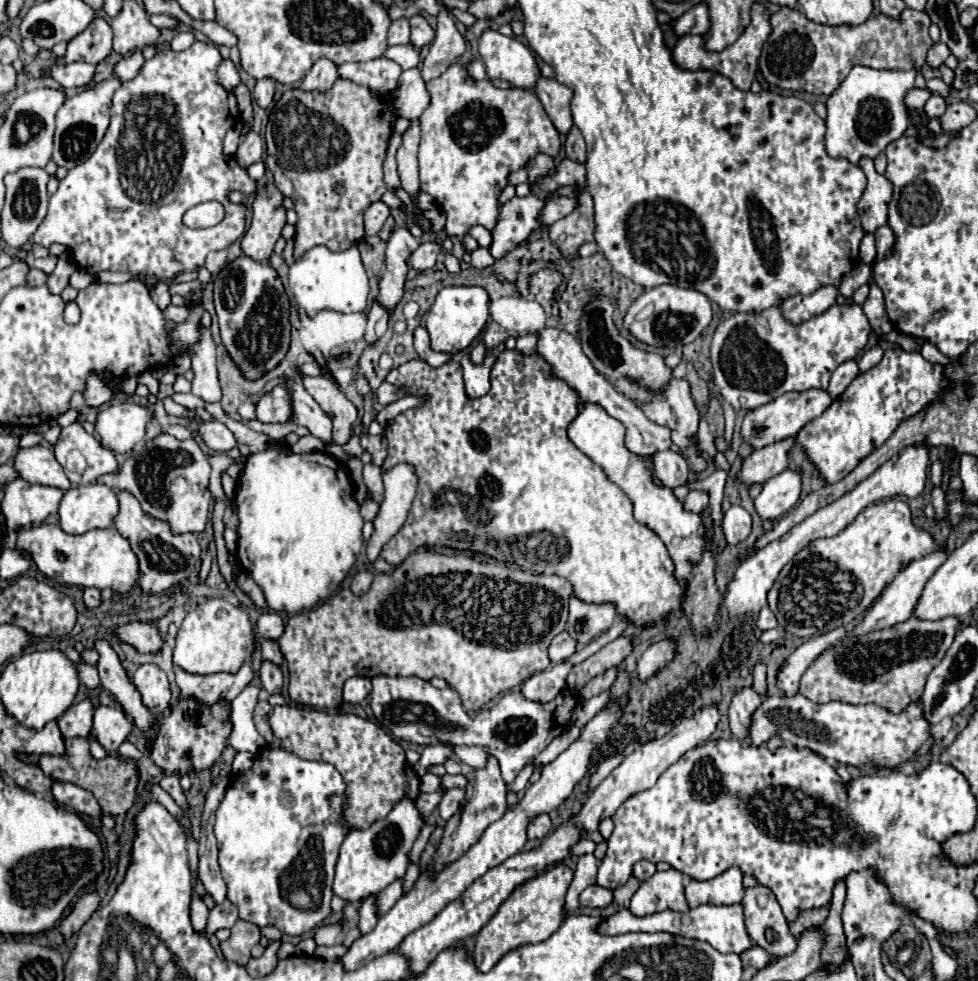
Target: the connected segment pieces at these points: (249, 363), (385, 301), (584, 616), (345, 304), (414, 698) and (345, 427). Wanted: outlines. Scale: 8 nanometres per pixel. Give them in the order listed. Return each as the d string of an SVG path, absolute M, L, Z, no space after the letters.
M244 254L228 262L214 278L214 306L222 342L248 378L262 376L284 358L290 346L290 302L276 270L268 262L258 262Z
M398 228L392 232L386 248L386 270L380 278L380 294L378 304L386 308L390 314L396 304L404 296L404 284L408 274L408 256L420 246L420 240L416 240L406 228Z
M572 596L566 632L578 644L588 644L594 640L594 636L606 632L612 626L614 618L616 618L614 604L588 604Z
M352 244L352 248L344 252L332 252L328 248L312 246L300 260L296 260L290 266L288 272L290 290L294 294L294 302L298 308L302 308L310 318L314 318L322 310L336 310L342 314L350 312L364 312L366 300L368 300L368 276L362 266L358 244Z
M374 676L370 696L378 724L392 736L424 746L450 742L460 762L472 768L484 768L486 758L492 754L498 758L502 778L508 786L514 782L518 772L536 758L538 752L542 752L556 736L560 736L570 726L570 718L576 708L576 696L568 688L564 688L554 700L544 704L528 702L518 690L514 690L504 694L496 706L486 708L476 716L468 716L456 690L434 688L426 680L420 680L416 676Z
M294 368L298 372L298 376L302 378L304 388L308 390L308 394L320 404L320 408L324 408L324 412L334 414L334 428L332 428L332 444L344 446L350 436L352 436L352 424L358 416L356 408L352 406L352 402L338 390L336 382L328 376L304 376L298 368Z

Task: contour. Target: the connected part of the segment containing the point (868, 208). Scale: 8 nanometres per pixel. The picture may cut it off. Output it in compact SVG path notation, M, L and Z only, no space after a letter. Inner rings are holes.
M866 156L864 160L860 160L860 168L868 178L868 186L858 204L860 220L864 232L874 232L876 228L888 222L888 202L892 198L892 182L886 176L878 174L874 168L874 160L868 160Z

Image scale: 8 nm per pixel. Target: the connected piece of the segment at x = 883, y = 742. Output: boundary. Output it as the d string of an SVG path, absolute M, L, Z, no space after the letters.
M796 694L792 698L786 696L768 696L762 700L760 708L752 714L752 728L748 728L748 744L750 746L762 746L768 738L774 734L786 738L796 748L810 748L818 756L824 756L826 760L838 760L840 764L854 766L854 768L894 768L900 762L910 760L920 752L924 742L930 738L930 724L922 718L920 702L910 704L902 714L890 714L888 710L876 706L876 704L844 704L844 702L828 702L828 704L816 704L804 698L802 694Z

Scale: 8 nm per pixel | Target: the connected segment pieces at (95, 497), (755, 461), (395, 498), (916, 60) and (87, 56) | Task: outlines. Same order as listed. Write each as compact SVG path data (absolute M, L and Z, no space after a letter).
M104 484L76 486L64 492L58 506L58 524L68 534L108 528L118 512L116 492Z
M786 438L780 442L774 442L762 450L754 450L746 460L742 460L742 466L736 474L738 484L764 484L772 476L780 474L788 466L788 450L794 444L794 438Z
M396 464L382 472L384 498L374 518L374 534L368 542L368 560L374 562L382 546L402 528L410 504L416 496L416 470L412 464Z
M782 6L770 22L772 36L766 40L758 62L764 80L780 90L806 90L816 96L832 94L856 64L878 70L918 70L934 44L928 36L928 16L912 8L904 8L898 18L878 14L858 26L826 26L808 20L798 8Z
M96 16L92 24L68 42L66 62L88 62L98 64L112 52L112 28L106 18Z

